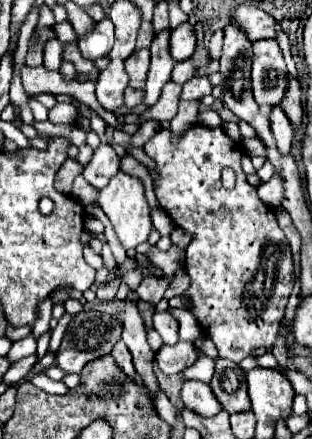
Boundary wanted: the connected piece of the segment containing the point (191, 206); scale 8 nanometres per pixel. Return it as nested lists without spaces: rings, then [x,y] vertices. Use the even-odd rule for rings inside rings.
[[[194,124],[178,140],[174,140],[172,130],[158,130],[156,136],[144,144],[144,150],[156,162],[158,178],[154,178],[154,192],[158,202],[176,222],[176,226],[194,234],[186,248],[186,274],[190,276],[190,288],[186,296],[192,300],[192,312],[196,314],[204,332],[208,332],[208,336],[214,340],[218,356],[240,362],[260,346],[272,348],[286,310],[284,298],[290,296],[294,286],[292,252],[272,208],[258,200],[256,188],[246,182],[246,174],[240,168],[238,146],[224,132],[224,128]],[[224,168],[232,168],[236,172],[236,186],[232,190],[226,190],[220,182]],[[270,246],[274,246],[274,256],[266,256],[266,248]]]

